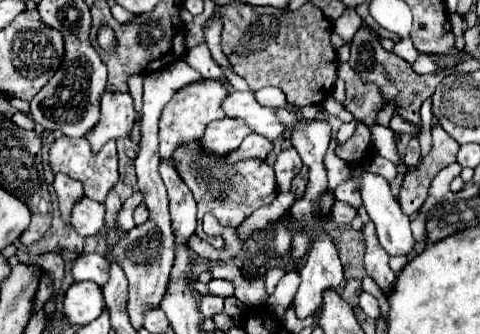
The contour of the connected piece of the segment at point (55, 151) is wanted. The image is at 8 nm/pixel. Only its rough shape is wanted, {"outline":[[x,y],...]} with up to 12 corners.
{"outline":[[86,139],[50,147],[54,173],[82,181],[84,195],[104,203],[118,183],[116,143],[98,153]]}

